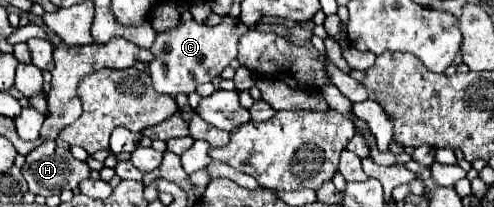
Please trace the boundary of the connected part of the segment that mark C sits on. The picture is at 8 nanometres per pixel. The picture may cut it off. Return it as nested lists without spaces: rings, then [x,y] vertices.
[[[225,18],[217,26],[205,26],[197,24],[195,20],[179,22],[177,28],[157,34],[153,42],[155,60],[149,64],[149,76],[153,80],[153,88],[159,94],[177,96],[177,94],[193,94],[195,88],[203,82],[211,82],[213,76],[223,72],[223,68],[229,66],[229,62],[237,56],[237,40],[247,32],[249,28],[237,18]]]

